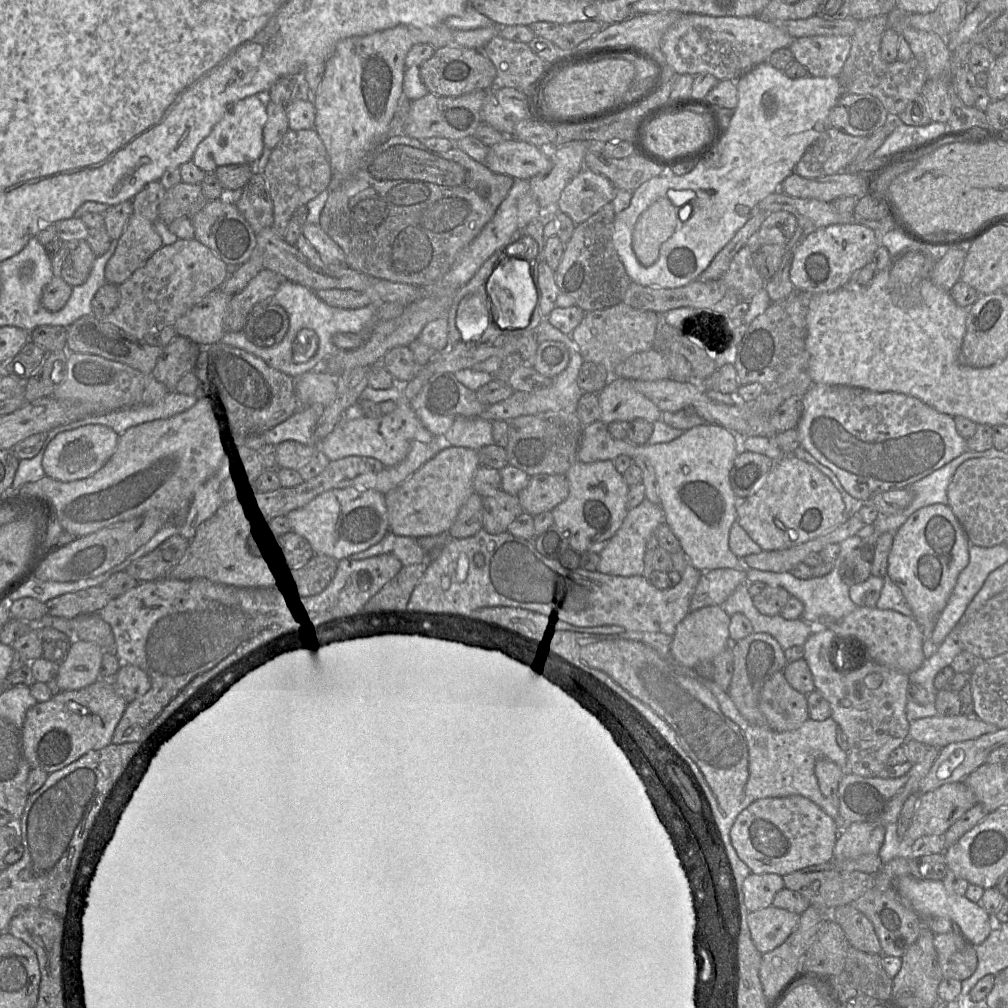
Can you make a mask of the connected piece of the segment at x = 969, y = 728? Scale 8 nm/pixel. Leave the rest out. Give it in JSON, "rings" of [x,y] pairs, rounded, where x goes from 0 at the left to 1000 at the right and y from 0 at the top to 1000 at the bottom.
{"rings":[[[952,708],[908,714],[903,717],[901,730],[919,740],[927,740],[933,744],[940,738],[968,733],[990,724],[989,720],[978,717],[966,709]]]}

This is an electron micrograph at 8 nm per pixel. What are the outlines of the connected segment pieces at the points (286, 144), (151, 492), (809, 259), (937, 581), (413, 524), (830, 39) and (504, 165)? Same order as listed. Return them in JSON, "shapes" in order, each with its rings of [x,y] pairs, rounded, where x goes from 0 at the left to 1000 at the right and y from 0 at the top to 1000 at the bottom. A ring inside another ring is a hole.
{"shapes":[[[[311,128],[287,129],[278,142],[270,149],[260,172],[265,178],[272,203],[271,228],[282,236],[292,209],[324,188],[330,170],[323,146]]],[[[196,394],[195,398],[189,405],[179,411],[164,416],[157,416],[154,418],[138,421],[126,426],[124,429],[119,431],[113,449],[105,458],[105,460],[92,471],[83,475],[69,478],[62,478],[52,475],[48,472],[44,472],[37,477],[24,480],[18,487],[22,490],[37,491],[47,495],[53,504],[53,508],[57,514],[57,519],[61,522],[63,527],[65,527],[74,533],[81,533],[93,529],[115,519],[141,512],[146,508],[161,508],[166,512],[167,518],[169,517],[170,511],[173,510],[173,508],[182,507],[188,501],[194,486],[215,467],[221,455],[223,443],[227,438],[232,437],[232,435],[236,434],[237,432],[238,424],[236,423],[236,420],[231,415],[229,415],[228,412],[220,404],[218,404],[209,394]]],[[[853,221],[828,222],[804,231],[789,246],[784,277],[790,289],[806,292],[823,290],[839,284],[845,273],[865,260],[874,244],[867,228]]],[[[940,501],[912,504],[890,525],[881,552],[880,569],[893,583],[914,622],[916,635],[923,634],[950,570],[961,558],[961,536]]],[[[439,440],[437,446],[404,476],[382,491],[386,529],[417,534],[442,529],[457,502],[469,488],[469,474],[476,462],[473,446]]],[[[798,36],[783,46],[789,61],[799,65],[805,75],[831,76],[844,49],[842,36]]],[[[508,136],[486,145],[481,163],[489,171],[510,178],[526,178],[548,167],[547,152]]]]}

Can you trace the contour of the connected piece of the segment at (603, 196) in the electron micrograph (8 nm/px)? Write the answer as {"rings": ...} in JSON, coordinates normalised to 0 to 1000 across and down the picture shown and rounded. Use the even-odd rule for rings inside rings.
{"rings":[[[578,167],[560,186],[553,206],[575,222],[605,201],[612,188],[600,175]]]}

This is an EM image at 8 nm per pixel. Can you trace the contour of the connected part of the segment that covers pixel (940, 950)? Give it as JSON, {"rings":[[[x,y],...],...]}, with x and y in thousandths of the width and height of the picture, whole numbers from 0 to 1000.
{"rings":[[[928,927],[926,937],[937,970],[955,973],[967,964],[970,955],[967,940],[954,927]]]}

